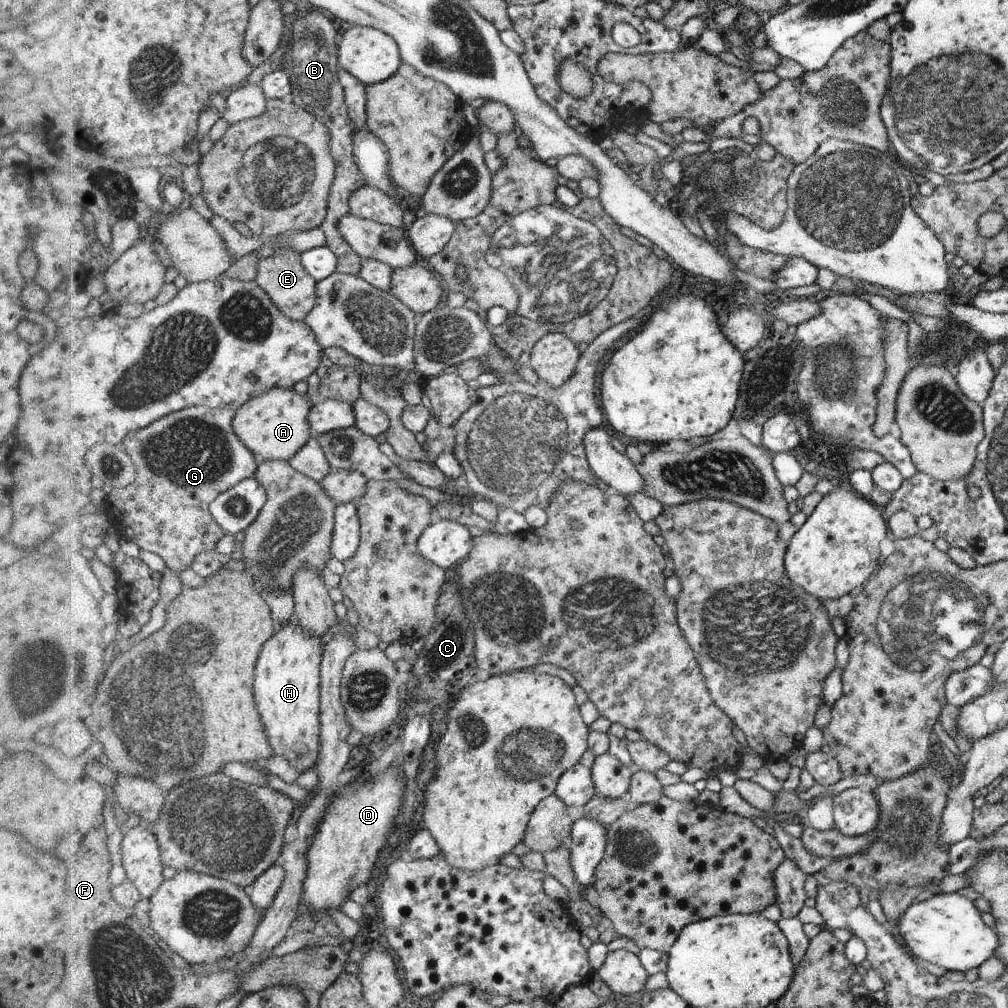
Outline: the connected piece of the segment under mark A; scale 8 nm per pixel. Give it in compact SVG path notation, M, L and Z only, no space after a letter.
M272 389L266 394L254 397L237 410L234 430L256 453L259 462L290 461L314 437L310 413L312 402L294 389Z

